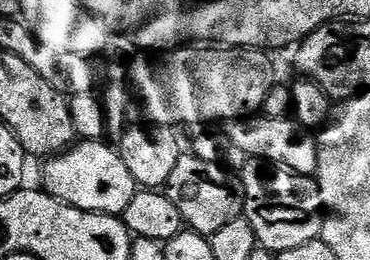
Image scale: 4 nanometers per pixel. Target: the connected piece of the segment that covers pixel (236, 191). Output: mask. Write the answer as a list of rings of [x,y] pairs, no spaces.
[[[191,153],[181,154],[178,165],[174,165],[174,173],[170,173],[170,181],[166,194],[170,201],[182,213],[185,224],[199,235],[212,236],[222,229],[222,225],[230,225],[230,221],[241,218],[244,213],[244,188],[241,180],[236,179],[231,170],[216,163],[202,161]]]

